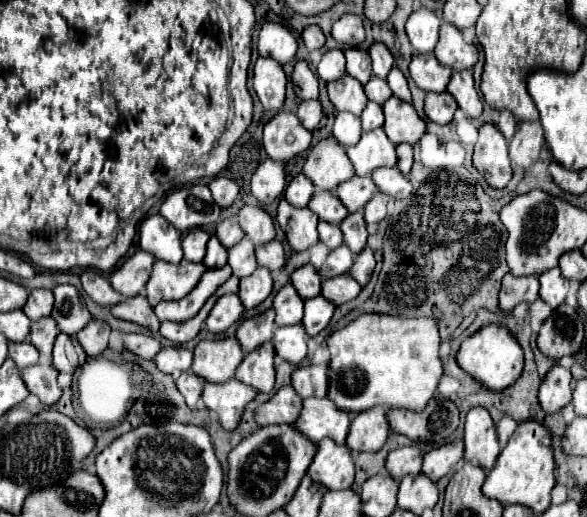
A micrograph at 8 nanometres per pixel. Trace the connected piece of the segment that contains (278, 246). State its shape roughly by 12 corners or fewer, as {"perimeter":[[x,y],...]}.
{"perimeter":[[278,240],[256,246],[258,266],[270,272],[286,262],[284,246]]}

